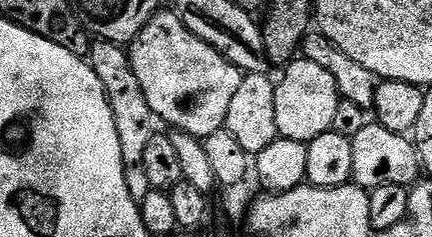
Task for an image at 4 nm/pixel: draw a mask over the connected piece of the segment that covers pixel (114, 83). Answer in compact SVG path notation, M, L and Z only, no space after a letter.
M95 41L90 47L88 61L96 76L100 76L100 84L104 84L104 92L112 108L112 120L116 120L116 133L120 136L120 156L124 160L128 192L132 192L134 202L141 204L151 189L148 175L144 173L144 147L156 132L154 113L140 88L140 80L136 78L129 53L119 43Z

